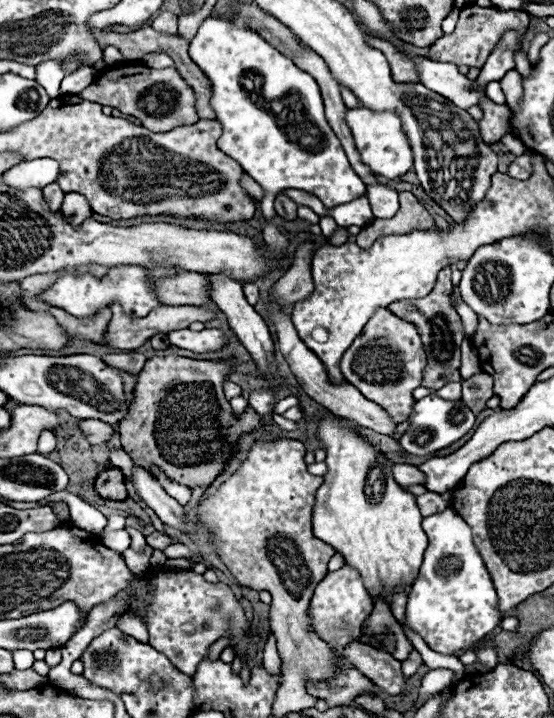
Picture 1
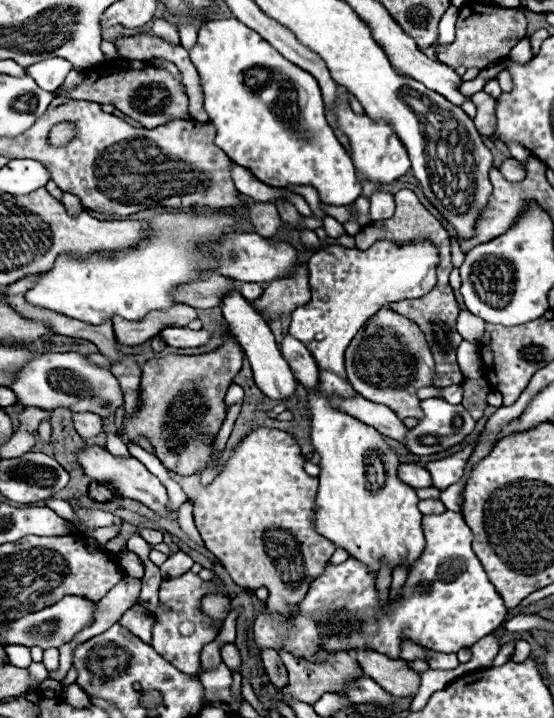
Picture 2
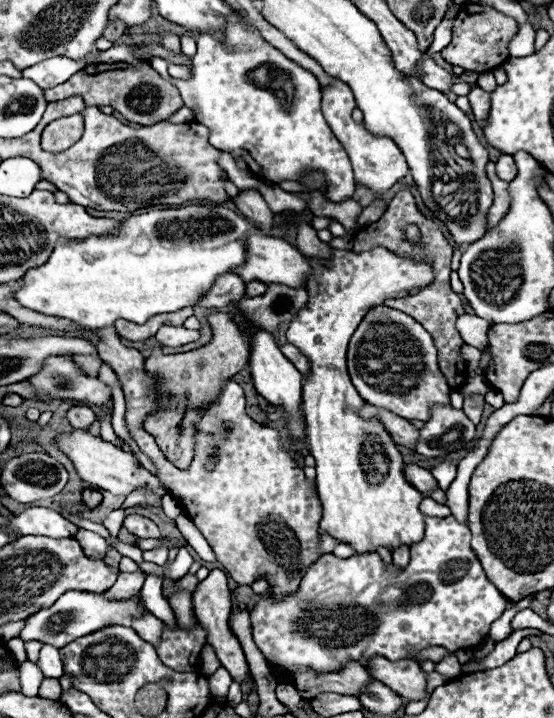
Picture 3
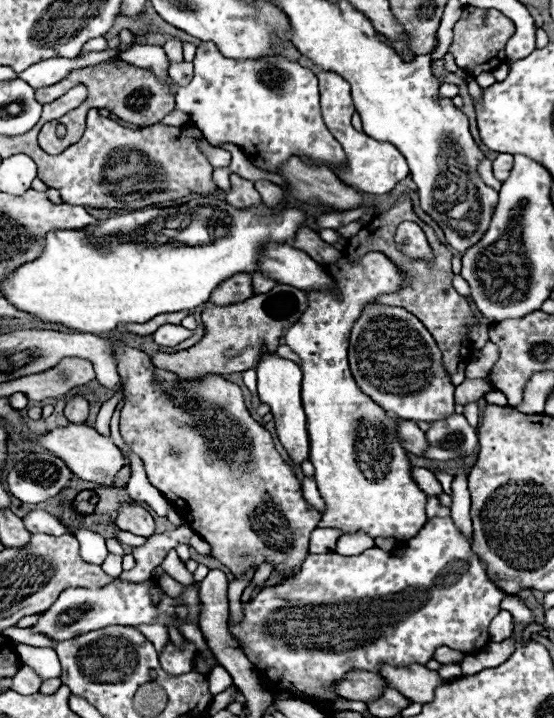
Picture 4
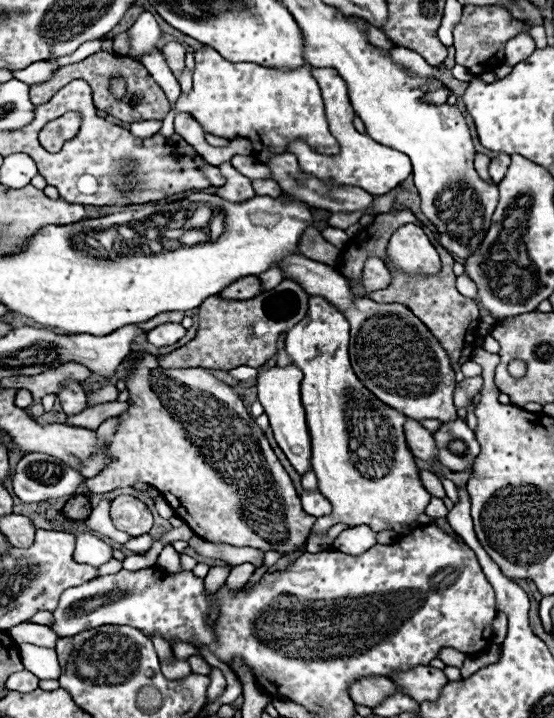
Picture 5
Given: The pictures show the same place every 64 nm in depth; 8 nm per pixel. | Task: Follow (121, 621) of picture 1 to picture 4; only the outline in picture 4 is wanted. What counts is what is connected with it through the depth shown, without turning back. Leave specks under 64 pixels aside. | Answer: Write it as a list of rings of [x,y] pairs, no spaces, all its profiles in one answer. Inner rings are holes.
[[[161,624],[142,626],[142,628],[138,628],[138,630],[152,642],[158,652],[164,650],[164,646],[166,646],[166,642],[168,642],[168,631]]]

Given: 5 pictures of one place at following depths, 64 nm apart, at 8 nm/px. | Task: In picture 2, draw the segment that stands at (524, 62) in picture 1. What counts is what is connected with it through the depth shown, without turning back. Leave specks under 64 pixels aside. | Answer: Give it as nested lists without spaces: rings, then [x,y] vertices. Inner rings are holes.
[[[524,36],[524,38],[510,50],[510,56],[508,56],[508,58],[518,60],[518,62],[526,62],[526,60],[530,60],[530,56],[532,56],[532,50],[530,50],[530,38]]]

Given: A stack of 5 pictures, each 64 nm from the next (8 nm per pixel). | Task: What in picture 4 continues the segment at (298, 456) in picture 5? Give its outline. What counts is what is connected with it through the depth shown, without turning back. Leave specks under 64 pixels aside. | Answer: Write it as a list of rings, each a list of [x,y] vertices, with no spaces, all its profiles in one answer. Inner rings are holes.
[[[264,354],[256,366],[258,372],[258,396],[260,402],[270,406],[270,412],[274,416],[276,434],[280,444],[286,448],[294,464],[302,464],[310,456],[310,444],[308,444],[308,432],[306,432],[306,416],[300,402],[300,384],[302,384],[302,370],[298,364],[278,358],[278,354]]]

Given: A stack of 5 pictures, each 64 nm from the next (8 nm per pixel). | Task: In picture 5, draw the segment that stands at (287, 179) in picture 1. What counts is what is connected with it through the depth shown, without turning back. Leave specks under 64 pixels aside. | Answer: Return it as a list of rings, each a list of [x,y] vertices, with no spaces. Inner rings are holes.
[[[210,46],[196,52],[194,86],[190,94],[182,94],[176,110],[190,112],[200,126],[220,138],[250,138],[254,156],[272,156],[286,152],[292,138],[304,138],[318,152],[338,152],[326,122],[322,92],[310,76],[310,66],[298,70],[274,70],[252,62],[228,62]]]

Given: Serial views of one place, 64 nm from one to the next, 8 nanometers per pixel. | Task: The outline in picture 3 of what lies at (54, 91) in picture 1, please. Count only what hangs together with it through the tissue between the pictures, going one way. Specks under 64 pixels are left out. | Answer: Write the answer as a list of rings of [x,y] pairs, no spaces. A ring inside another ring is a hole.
[[[54,56],[54,58],[42,60],[26,70],[22,70],[22,76],[30,78],[40,88],[52,88],[54,84],[66,82],[72,74],[76,74],[78,70],[82,70],[86,66],[88,66],[88,62],[84,62],[84,60],[76,62],[76,60],[70,60],[64,56]]]

